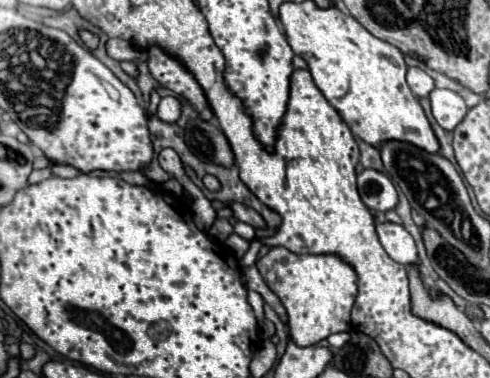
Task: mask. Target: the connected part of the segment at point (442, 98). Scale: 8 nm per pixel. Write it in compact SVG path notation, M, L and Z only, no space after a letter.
M434 89L428 99L432 105L432 115L436 123L446 131L452 131L468 111L468 107L464 105L464 99L450 89Z

